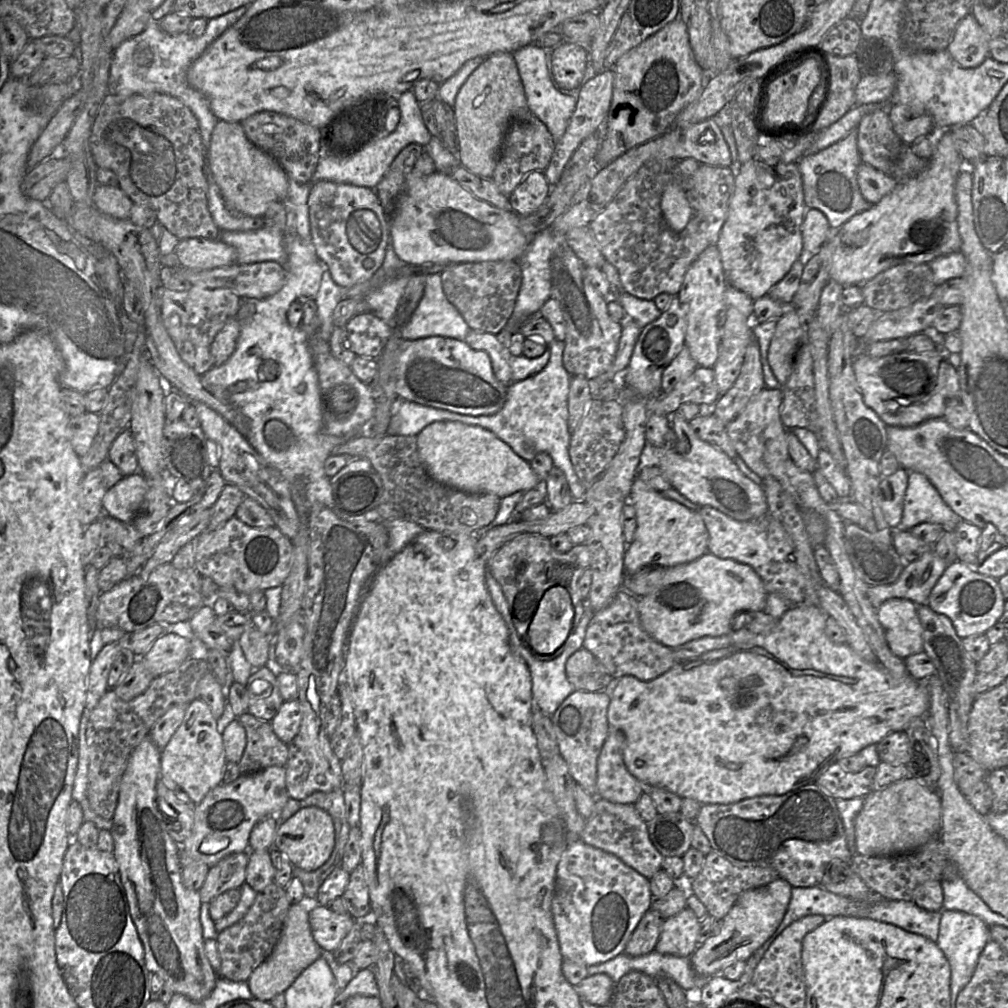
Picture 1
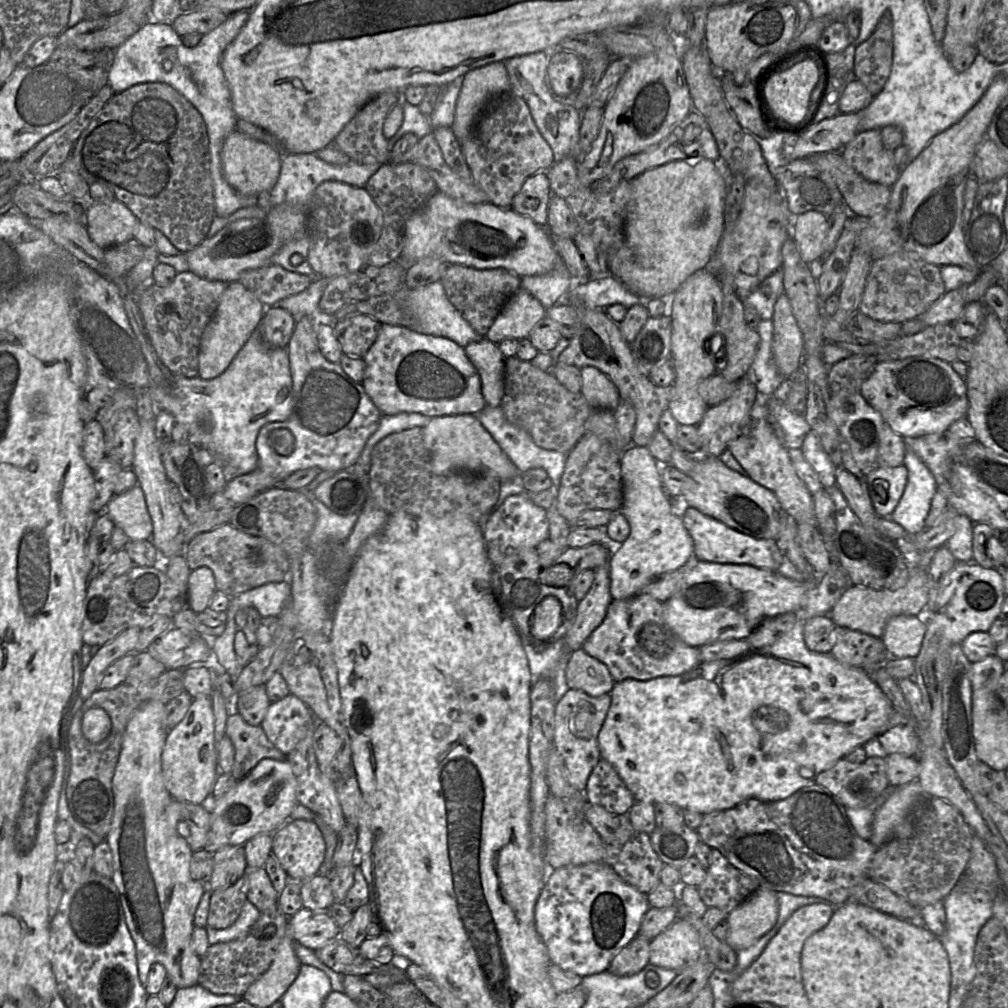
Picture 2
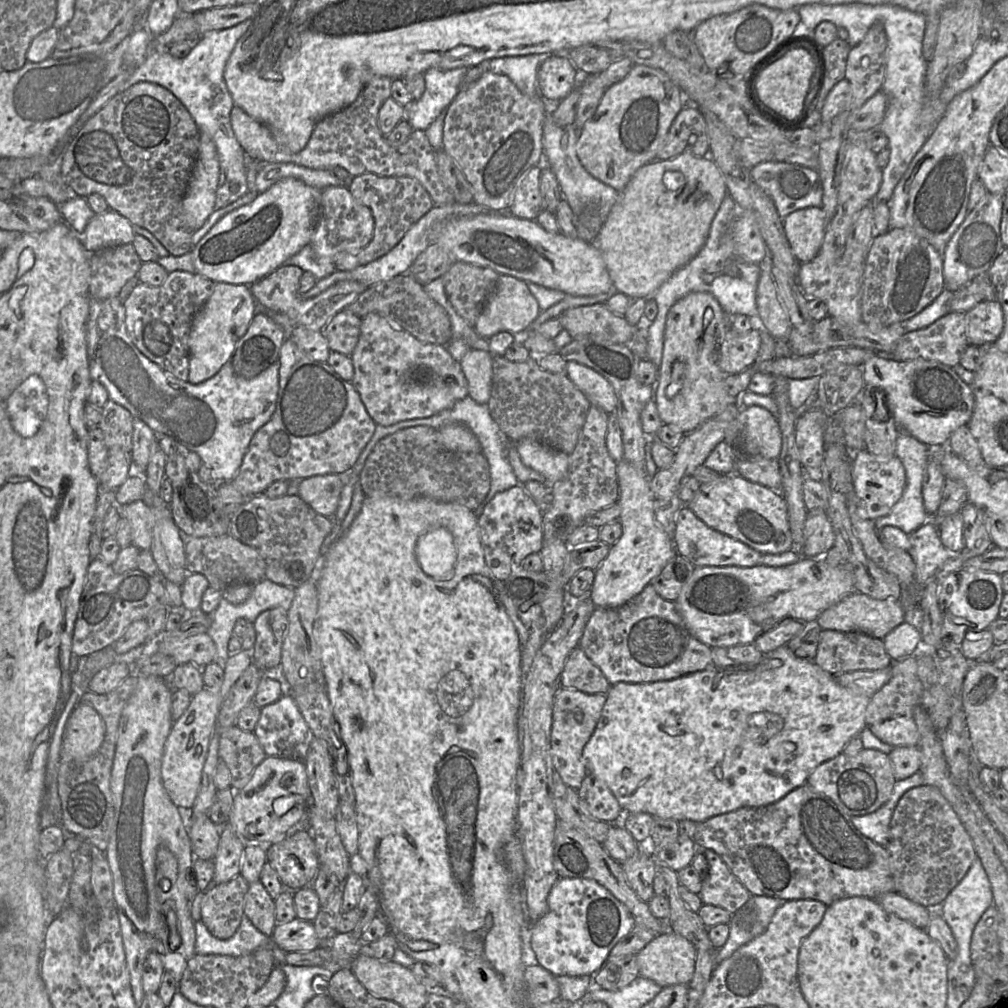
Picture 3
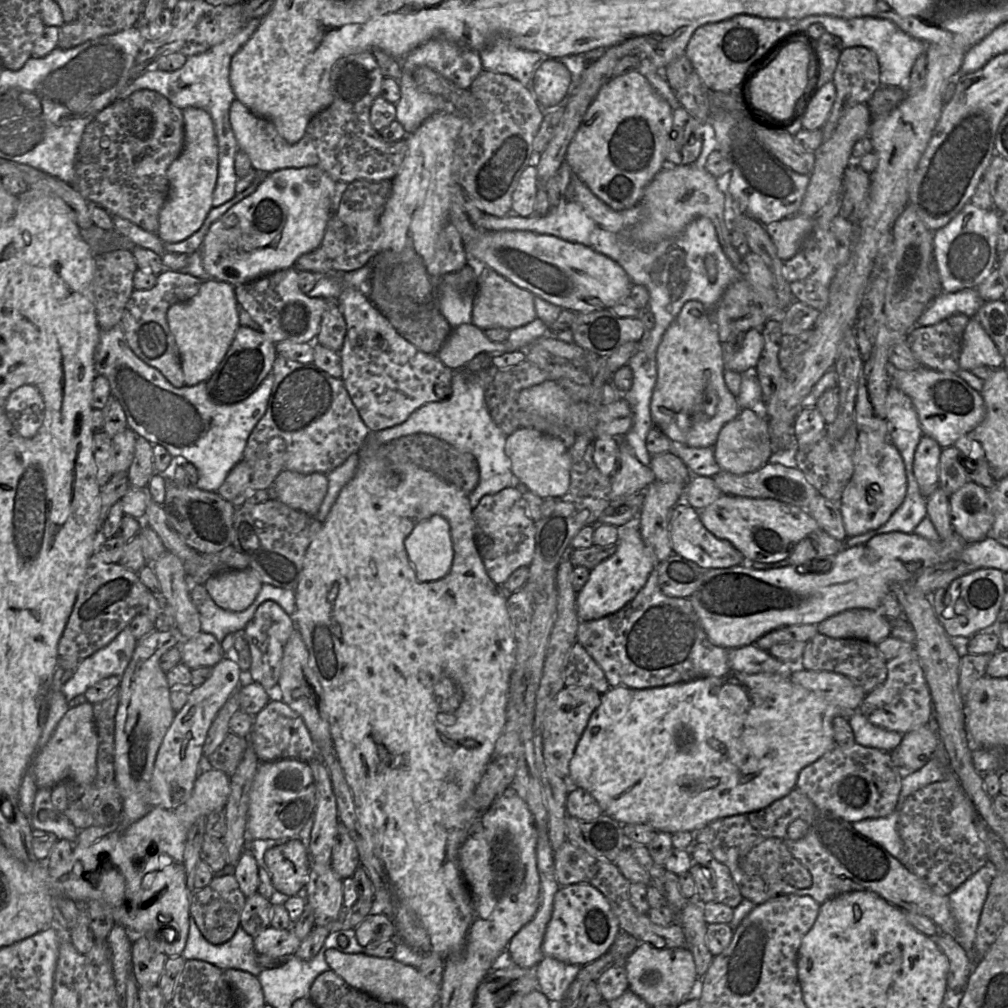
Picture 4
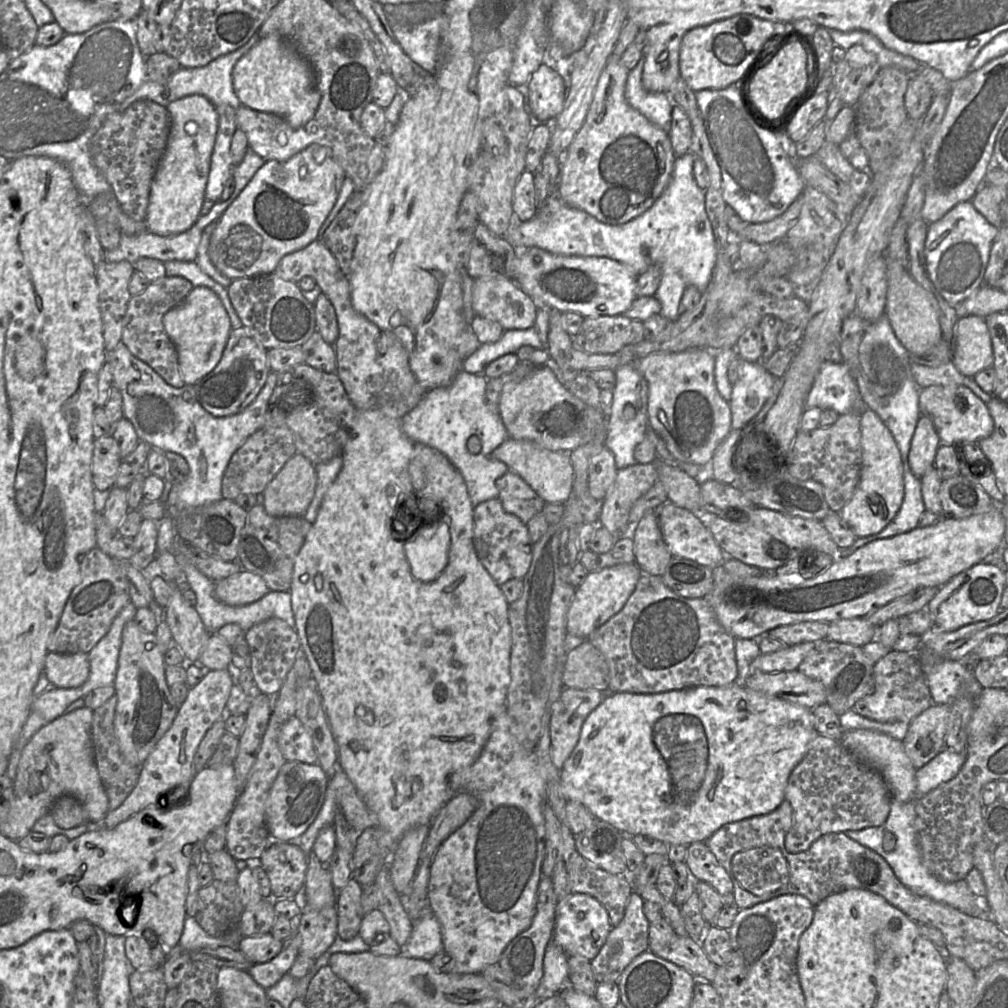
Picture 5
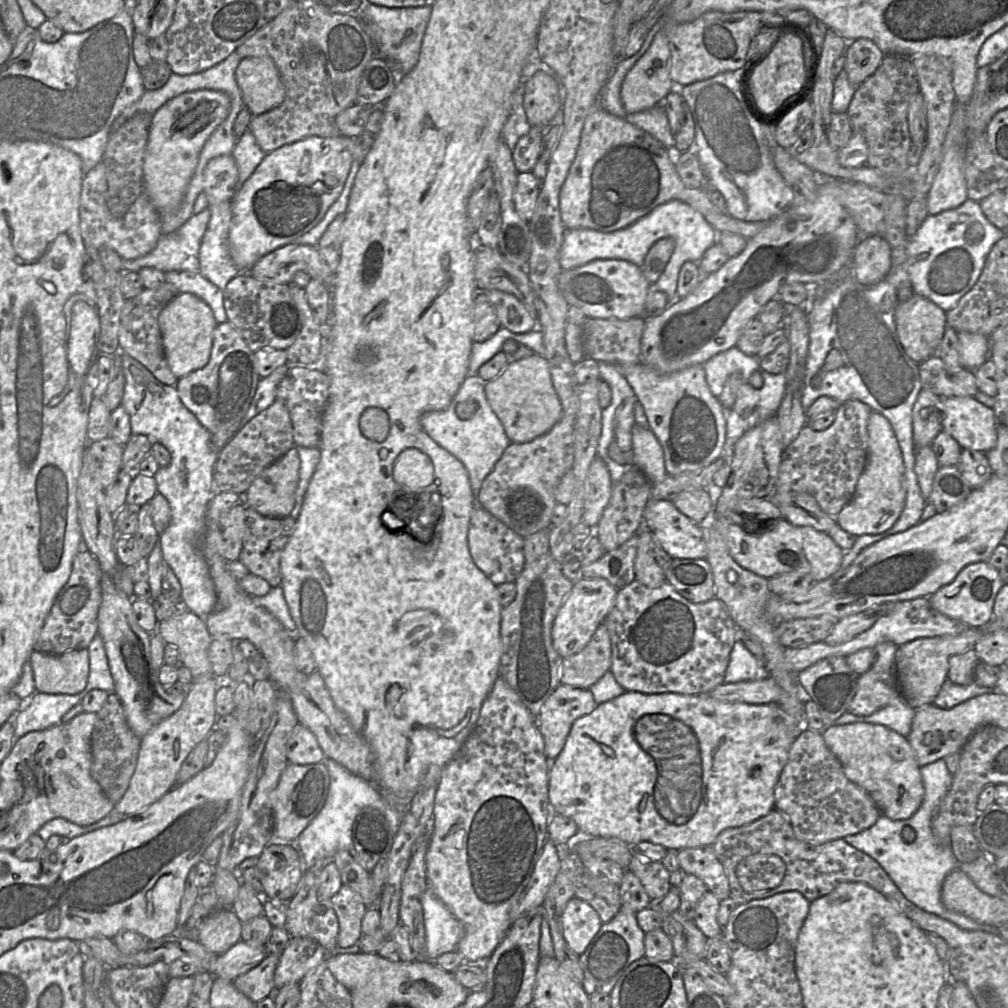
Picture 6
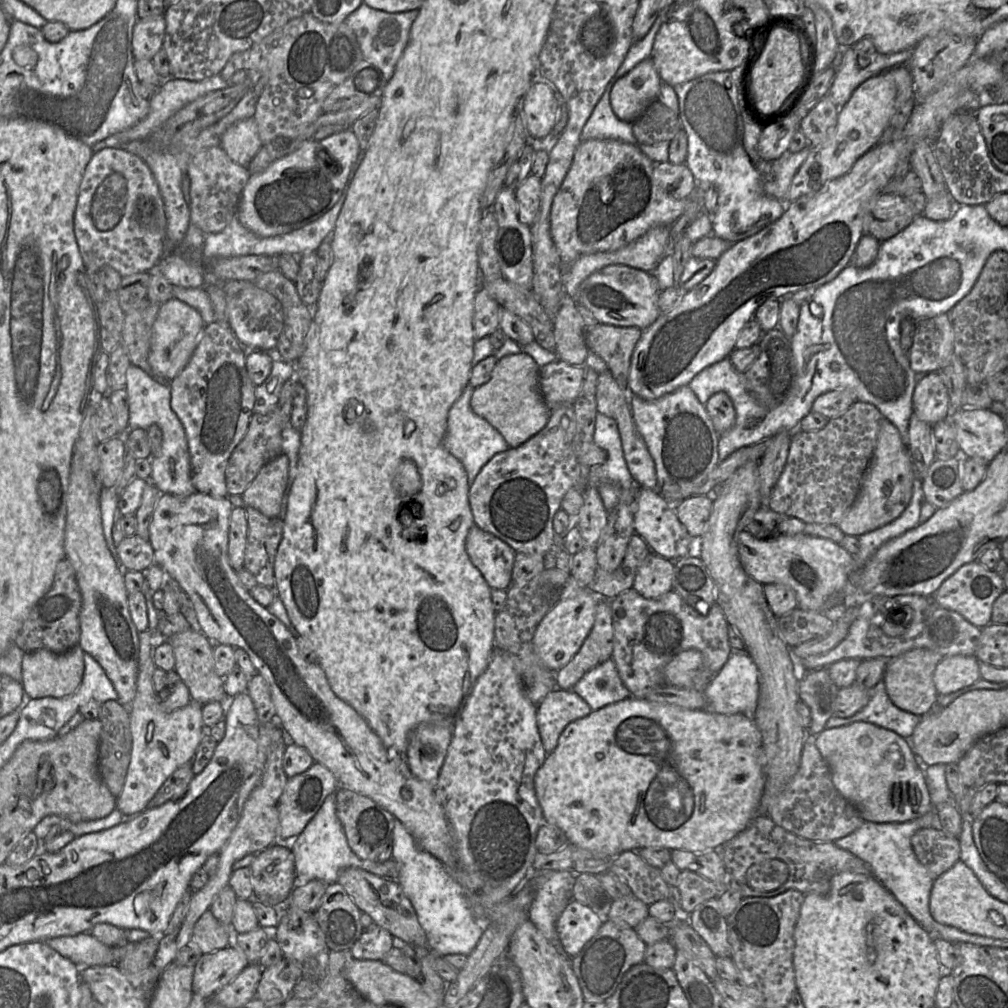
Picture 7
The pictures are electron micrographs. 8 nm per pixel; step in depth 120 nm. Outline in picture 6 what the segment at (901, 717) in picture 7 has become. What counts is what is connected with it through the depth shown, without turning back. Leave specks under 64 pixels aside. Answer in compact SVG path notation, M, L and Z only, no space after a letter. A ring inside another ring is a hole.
M902 699L902 701L880 708L869 716L856 716L846 711L834 721L834 725L845 725L850 723L881 724L904 737L908 737L915 711L916 709Z

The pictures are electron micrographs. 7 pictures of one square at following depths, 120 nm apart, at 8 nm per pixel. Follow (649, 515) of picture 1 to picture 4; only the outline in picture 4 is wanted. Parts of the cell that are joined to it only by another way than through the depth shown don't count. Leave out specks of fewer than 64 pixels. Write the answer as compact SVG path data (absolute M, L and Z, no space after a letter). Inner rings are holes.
M639 515L625 526L617 528L621 531L621 537L615 553L590 571L588 581L577 593L576 606L581 621L600 619L625 607L644 587L648 576L657 566L656 559L642 539Z

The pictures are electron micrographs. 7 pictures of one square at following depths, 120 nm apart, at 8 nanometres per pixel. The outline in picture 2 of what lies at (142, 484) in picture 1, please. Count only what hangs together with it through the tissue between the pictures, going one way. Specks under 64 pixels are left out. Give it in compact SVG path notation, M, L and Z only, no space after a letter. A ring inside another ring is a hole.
M141 486L114 495L104 508L115 527L121 528L131 541L151 539L153 524Z

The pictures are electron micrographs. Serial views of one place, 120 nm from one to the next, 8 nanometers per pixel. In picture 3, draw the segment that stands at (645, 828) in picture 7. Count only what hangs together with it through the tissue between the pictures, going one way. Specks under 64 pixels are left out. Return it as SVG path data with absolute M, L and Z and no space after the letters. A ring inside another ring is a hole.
M787 644L763 653L755 663L719 667L712 665L671 680L646 683L619 682L611 685L606 694L597 726L583 749L588 772L601 778L610 788L625 813L648 813L665 819L692 820L701 823L713 816L743 807L760 807L777 802L790 791L804 785L814 769L843 752L847 743L867 726L866 708L870 697L855 694L841 686L834 675L823 670L813 660L795 656Z

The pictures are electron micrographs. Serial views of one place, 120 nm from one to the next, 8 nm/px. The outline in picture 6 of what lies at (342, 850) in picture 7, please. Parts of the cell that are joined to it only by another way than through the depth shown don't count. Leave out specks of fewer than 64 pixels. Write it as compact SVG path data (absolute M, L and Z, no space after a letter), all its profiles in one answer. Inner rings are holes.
M325 757L323 763L330 777L327 799L321 811L296 840L297 848L306 869L331 860L339 850L354 849L352 826L355 818L363 808L372 807L384 814L385 809L391 809L392 807L383 797L377 785L351 773L333 759Z

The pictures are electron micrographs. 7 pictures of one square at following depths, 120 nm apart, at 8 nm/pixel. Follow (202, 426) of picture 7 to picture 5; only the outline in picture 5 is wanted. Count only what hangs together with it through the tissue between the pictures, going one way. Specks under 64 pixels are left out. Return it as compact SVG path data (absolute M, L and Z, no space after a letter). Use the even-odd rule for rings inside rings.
M232 328L217 365L193 385L196 399L215 417L240 413L253 402L269 372L267 350L252 338L246 328Z

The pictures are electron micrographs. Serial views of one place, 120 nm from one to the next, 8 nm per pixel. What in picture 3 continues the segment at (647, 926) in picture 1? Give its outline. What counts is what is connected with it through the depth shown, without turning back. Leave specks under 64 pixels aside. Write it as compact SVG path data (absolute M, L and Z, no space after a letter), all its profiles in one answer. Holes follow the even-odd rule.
M629 954L606 960L593 975L593 983L609 991L617 991L639 975L636 955Z

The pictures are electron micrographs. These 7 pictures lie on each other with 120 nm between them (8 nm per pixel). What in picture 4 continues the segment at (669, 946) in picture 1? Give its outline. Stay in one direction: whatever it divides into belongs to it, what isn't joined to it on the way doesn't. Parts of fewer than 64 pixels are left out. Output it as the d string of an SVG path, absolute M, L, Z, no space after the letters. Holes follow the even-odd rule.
M640 942L627 957L624 967L628 989L644 1000L649 1007L678 1006L687 999L698 977L693 955L688 948L661 949Z

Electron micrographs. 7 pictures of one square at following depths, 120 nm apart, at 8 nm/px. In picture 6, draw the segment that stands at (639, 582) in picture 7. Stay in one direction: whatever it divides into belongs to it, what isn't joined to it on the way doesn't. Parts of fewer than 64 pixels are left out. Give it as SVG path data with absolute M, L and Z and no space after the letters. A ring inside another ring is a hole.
M644 526L637 533L638 549L635 559L635 580L649 588L658 588L667 582L671 558Z

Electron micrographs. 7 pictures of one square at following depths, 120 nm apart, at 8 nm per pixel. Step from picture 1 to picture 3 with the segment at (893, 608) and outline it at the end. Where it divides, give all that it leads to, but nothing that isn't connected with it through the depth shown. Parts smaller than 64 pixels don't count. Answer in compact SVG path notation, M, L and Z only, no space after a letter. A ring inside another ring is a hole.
M903 622L883 638L883 643L886 653L894 662L916 655L920 649L920 640L920 629Z

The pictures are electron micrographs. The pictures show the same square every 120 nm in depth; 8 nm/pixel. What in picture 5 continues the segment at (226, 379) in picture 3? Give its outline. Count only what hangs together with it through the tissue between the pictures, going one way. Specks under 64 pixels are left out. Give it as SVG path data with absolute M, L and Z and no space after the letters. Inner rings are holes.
M122 341L113 350L106 351L105 362L111 367L113 386L122 395L123 416L132 423L139 440L162 453L175 452L188 463L186 478L172 481L172 486L177 486L176 508L196 508L223 499L223 474L234 452L264 425L268 402L277 382L276 373L270 370L264 386L243 411L215 417L199 404L193 385L175 388L167 384L149 365L131 354Z

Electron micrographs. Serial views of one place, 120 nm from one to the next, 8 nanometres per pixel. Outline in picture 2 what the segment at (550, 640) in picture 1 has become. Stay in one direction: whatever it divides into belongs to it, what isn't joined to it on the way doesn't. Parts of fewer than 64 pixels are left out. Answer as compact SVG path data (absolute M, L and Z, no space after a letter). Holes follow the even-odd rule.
M546 596L535 608L531 631L533 641L548 641L562 623L562 605L554 596Z

